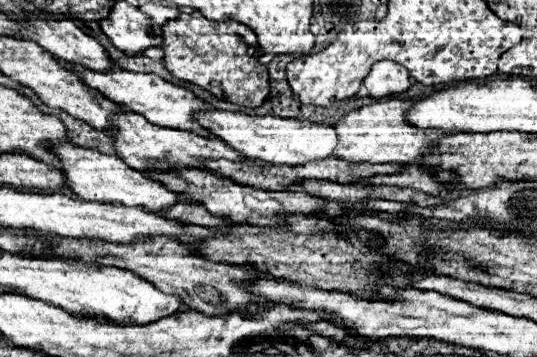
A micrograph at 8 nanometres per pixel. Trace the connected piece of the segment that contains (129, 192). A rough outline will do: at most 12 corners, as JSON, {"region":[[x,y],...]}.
{"region":[[74,143],[54,147],[86,201],[168,211],[194,203],[152,177]]}

